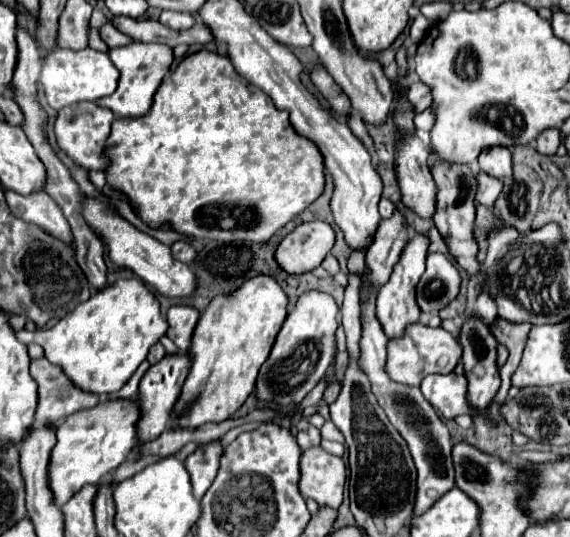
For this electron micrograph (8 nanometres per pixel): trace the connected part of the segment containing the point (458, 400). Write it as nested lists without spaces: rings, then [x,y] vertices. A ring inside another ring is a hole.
[[[448,373],[448,375],[428,375],[420,385],[424,397],[432,403],[432,407],[446,419],[454,419],[464,413],[472,413],[466,391],[468,381],[464,375]]]

